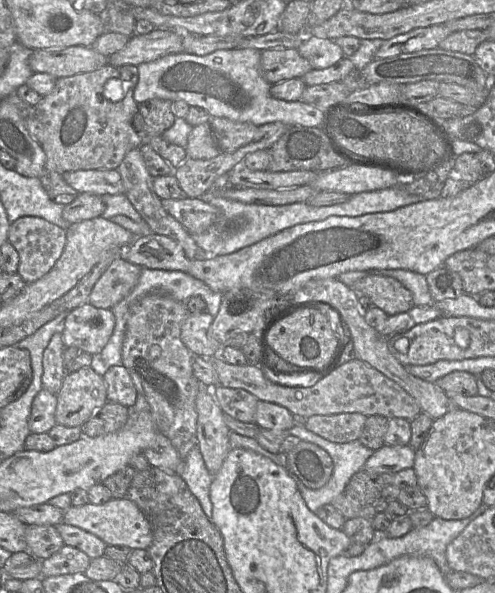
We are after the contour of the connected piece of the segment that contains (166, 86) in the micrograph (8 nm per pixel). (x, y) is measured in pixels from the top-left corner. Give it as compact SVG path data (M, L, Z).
M254 48L222 49L202 56L181 52L144 62L137 66L139 78L133 97L138 104L155 98L183 100L189 106L205 109L212 118L251 122L256 126L279 121L287 126L301 125L325 130L331 110L321 110L301 100L288 102L271 95L272 85L262 74L261 52Z

